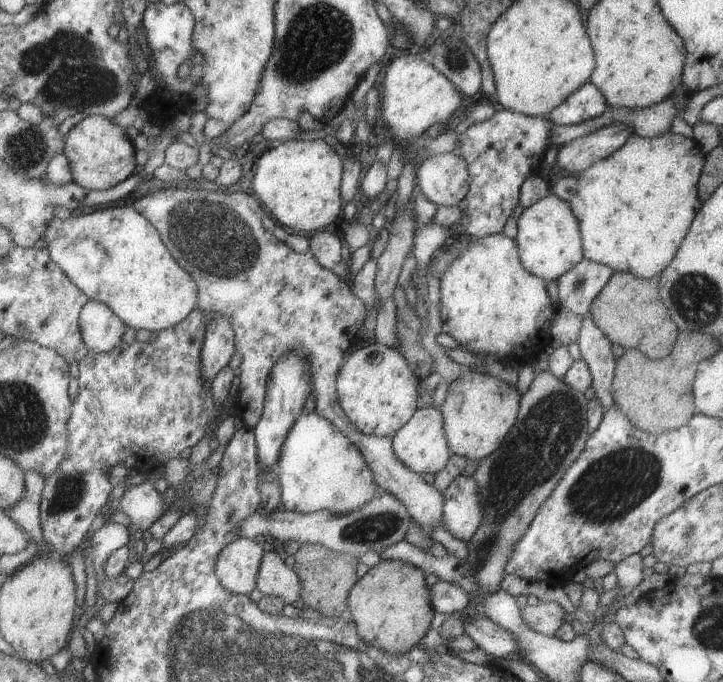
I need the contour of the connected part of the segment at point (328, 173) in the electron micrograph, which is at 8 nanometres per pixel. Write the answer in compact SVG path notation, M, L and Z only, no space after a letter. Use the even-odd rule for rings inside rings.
M320 135L283 141L253 161L252 194L277 224L295 232L317 232L332 226L341 212L342 157Z

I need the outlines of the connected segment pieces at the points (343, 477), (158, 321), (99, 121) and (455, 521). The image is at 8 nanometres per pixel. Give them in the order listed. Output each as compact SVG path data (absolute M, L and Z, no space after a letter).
M315 411L302 412L293 422L283 440L275 471L281 487L281 508L299 514L320 510L330 510L337 515L349 514L379 496L379 486L375 484L373 472L365 464L361 452Z
M132 205L129 206L111 206L110 208L99 208L94 209L89 214L81 214L78 216L68 216L68 218L63 221L57 217L51 218L47 222L47 228L43 230L41 234L41 239L39 245L45 247L51 262L54 262L61 272L67 276L67 278L75 285L89 300L95 300L103 302L105 306L108 306L119 318L124 322L126 327L131 326L136 330L139 328L145 328L149 332L159 332L160 330L165 330L170 326L175 326L178 322L181 322L193 308L197 308L197 286L190 274L187 274L178 264L175 259L169 254L169 251L163 242L159 238L159 233L155 230L155 227L147 222L146 218L143 218L139 212L137 212Z
M88 115L70 128L64 136L63 154L69 161L73 183L90 190L107 190L121 181L132 180L138 174L132 140L125 129L111 119Z
M459 474L451 484L441 492L443 508L441 521L455 540L467 544L473 532L479 528L484 511L479 504L479 488L473 476Z

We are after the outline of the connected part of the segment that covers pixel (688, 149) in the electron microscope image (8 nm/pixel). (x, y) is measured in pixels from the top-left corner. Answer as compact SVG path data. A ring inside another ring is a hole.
M671 131L653 138L631 133L611 156L578 172L574 176L575 192L568 204L579 225L583 259L644 279L665 270L701 208L702 203L697 198L697 181L705 157L692 138Z

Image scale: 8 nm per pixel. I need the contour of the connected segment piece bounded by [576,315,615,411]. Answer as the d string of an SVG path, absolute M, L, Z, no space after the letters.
M582 315L582 318L576 344L591 373L590 386L594 390L594 397L599 400L599 404L604 411L614 405L612 378L615 358L611 354L609 339L597 328L589 315Z

